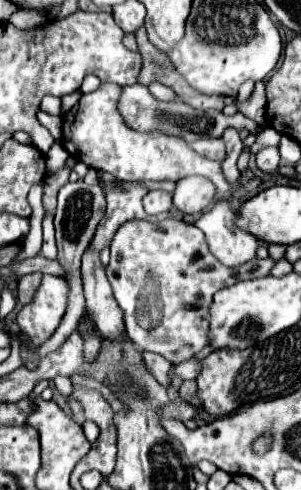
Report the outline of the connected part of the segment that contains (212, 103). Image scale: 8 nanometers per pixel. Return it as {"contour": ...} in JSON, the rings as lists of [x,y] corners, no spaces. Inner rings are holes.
{"contour":[[[144,27],[136,33],[136,41],[138,41],[140,55],[142,55],[142,75],[138,77],[138,83],[148,85],[152,81],[158,81],[158,83],[170,87],[180,101],[184,101],[184,103],[188,103],[190,107],[196,107],[196,109],[222,109],[224,105],[232,103],[230,97],[222,97],[222,95],[214,95],[212,97],[212,95],[202,95],[200,91],[194,91],[178,75],[178,71],[170,63],[168,55],[158,51],[148,41],[148,35],[146,35]]]}

